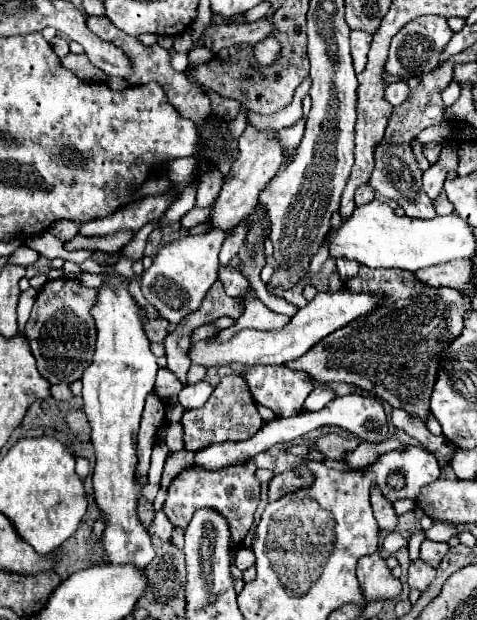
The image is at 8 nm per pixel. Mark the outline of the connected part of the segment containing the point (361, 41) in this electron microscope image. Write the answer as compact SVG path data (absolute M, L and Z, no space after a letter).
M352 30L350 32L350 46L352 46L352 58L354 58L354 70L362 72L366 66L366 54L370 46L370 34L366 30Z

